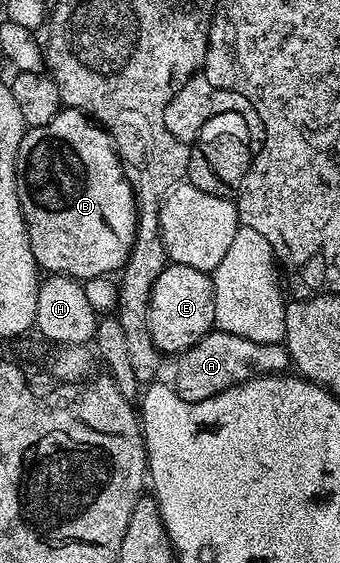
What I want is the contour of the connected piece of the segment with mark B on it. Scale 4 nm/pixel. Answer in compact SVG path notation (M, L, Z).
M62 109L54 117L54 121L41 127L27 128L16 154L16 188L18 189L18 205L22 209L22 217L26 221L26 233L30 237L30 249L36 258L36 266L40 268L41 272L70 275L74 279L85 281L100 276L111 276L111 271L116 273L123 268L128 254L132 252L132 242L136 239L136 213L138 210L136 193L126 174L125 164L114 146L111 134L101 124L93 121L82 111Z

